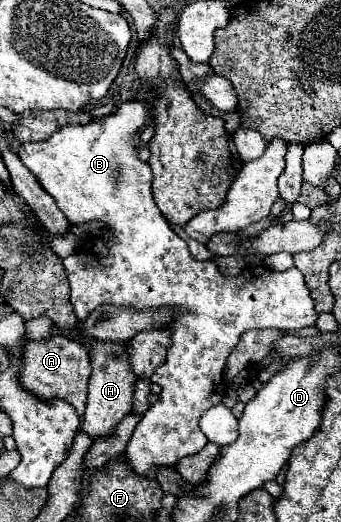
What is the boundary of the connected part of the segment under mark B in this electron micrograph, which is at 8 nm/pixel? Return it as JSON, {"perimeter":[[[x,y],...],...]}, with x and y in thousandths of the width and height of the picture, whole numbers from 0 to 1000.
{"perimeter":[[[419,165],[419,172],[408,172],[408,180],[419,184],[419,192],[402,188],[402,184],[390,184],[390,188],[378,188],[367,199],[355,199],[326,222],[273,230],[273,234],[261,234],[255,241],[185,241],[179,249],[167,249],[167,253],[161,253],[144,268],[132,268],[132,272],[73,272],[73,276],[62,276],[50,299],[56,299],[56,307],[73,314],[73,322],[79,322],[91,333],[109,337],[120,360],[132,360],[132,368],[144,368],[144,375],[161,383],[161,391],[167,391],[173,402],[196,414],[196,421],[208,425],[208,431],[243,429],[243,425],[261,425],[261,421],[290,421],[290,425],[302,425],[305,439],[323,444],[323,454],[317,458],[296,452],[290,458],[252,462],[223,485],[217,483],[185,498],[185,510],[191,510],[191,521],[196,521],[196,533],[202,533],[202,544],[208,544],[208,582],[214,582],[214,594],[220,594],[220,602],[226,602],[232,613],[249,613],[249,609],[267,602],[267,594],[279,594],[279,590],[296,586],[296,582],[390,586],[390,590],[408,590],[408,594],[413,594],[413,590],[490,586],[490,582],[525,590],[525,598],[513,602],[507,617],[490,625],[496,632],[507,632],[507,644],[501,644],[501,655],[507,655],[507,659],[501,659],[501,667],[496,667],[496,674],[490,674],[490,690],[484,690],[484,697],[472,697],[472,701],[455,709],[455,716],[449,716],[449,724],[443,724],[455,736],[466,736],[466,739],[478,743],[472,766],[455,770],[455,774],[419,793],[419,801],[413,801],[413,808],[402,812],[396,831],[390,831],[390,839],[384,839],[372,862],[358,868],[361,874],[378,881],[378,887],[390,893],[390,900],[396,900],[402,908],[428,912],[449,893],[519,889],[531,877],[543,877],[543,874],[554,874],[554,870],[578,870],[578,866],[613,847],[613,843],[601,839],[601,831],[589,828],[589,820],[584,820],[584,801],[589,801],[589,793],[595,793],[601,785],[613,785],[619,778],[630,778],[654,766],[654,755],[660,755],[654,705],[660,705],[660,693],[666,693],[672,678],[677,678],[683,667],[701,659],[713,636],[724,636],[724,632],[736,632],[736,628],[812,628],[812,632],[830,632],[830,636],[859,636],[859,632],[871,636],[871,632],[883,632],[883,628],[924,625],[935,602],[930,602],[924,590],[918,590],[918,575],[912,575],[912,567],[906,567],[906,552],[894,548],[894,536],[889,536],[889,529],[883,529],[883,521],[877,521],[871,513],[848,513],[848,517],[836,517],[836,521],[806,521],[806,517],[789,517],[789,513],[777,513],[777,510],[736,510],[736,513],[713,517],[701,529],[660,533],[660,529],[648,529],[648,521],[636,517],[636,510],[630,510],[619,498],[607,498],[607,502],[578,502],[578,498],[554,487],[548,464],[543,464],[537,456],[525,456],[525,452],[496,437],[484,414],[472,410],[472,402],[460,398],[460,391],[455,391],[455,383],[449,383],[449,375],[443,375],[443,322],[437,322],[437,314],[402,307],[402,284],[396,284],[396,276],[390,276],[390,257],[396,257],[402,249],[413,249],[413,241],[425,238],[425,230],[431,230],[431,203],[437,203],[437,195],[443,195],[443,176],[425,172],[425,165]]]}

